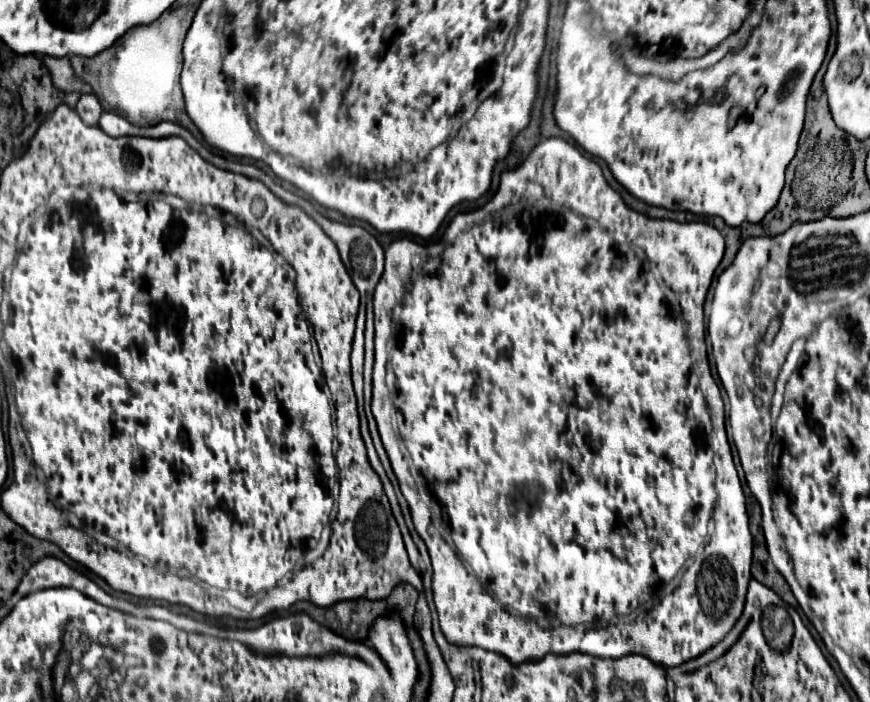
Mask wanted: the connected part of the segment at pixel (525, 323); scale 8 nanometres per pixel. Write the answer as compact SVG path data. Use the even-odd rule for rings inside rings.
M545 138L545 140L541 140L541 142L539 142L539 144L537 144L537 146L535 146L535 148L533 148L533 150L531 150L531 152L529 152L529 156L527 156L527 158L525 158L525 160L523 160L523 162L521 162L521 164L519 164L519 166L517 166L517 168L515 168L515 170L509 170L509 172L503 172L503 174L501 174L501 184L499 184L499 188L497 188L497 192L495 192L495 196L493 196L493 198L491 198L491 200L489 200L489 202L487 202L487 204L485 204L485 206L483 206L483 208L479 208L479 210L473 210L473 212L467 212L467 214L457 214L457 216L455 216L455 218L453 218L453 222L451 222L451 224L449 224L449 228L447 228L447 232L445 232L445 234L443 234L443 238L441 238L441 240L439 240L439 244L435 244L435 246L429 246L429 248L431 248L431 250L429 250L429 252L427 252L427 249L426 249L426 247L425 247L425 246L422 246L422 245L420 245L420 244L419 244L419 243L417 243L417 242L416 242L416 241L414 241L414 240L413 240L413 239L411 239L411 238L409 238L409 237L406 237L406 236L402 236L402 237L401 237L401 238L397 238L397 239L396 239L396 240L394 240L394 241L393 241L393 242L392 242L392 243L391 243L391 244L389 244L389 245L388 245L388 246L386 246L386 247L384 247L384 255L385 255L385 265L384 265L384 272L383 272L383 274L382 274L382 277L381 277L381 279L380 279L380 280L379 280L379 283L378 283L378 284L377 284L377 286L376 286L376 288L375 288L375 296L373 296L373 306L375 306L375 366L373 366L373 402L371 402L371 406L373 406L373 416L375 416L375 420L377 420L377 422L379 422L379 424L381 424L381 426L379 426L379 434L381 434L381 440L383 440L383 446L385 446L385 452L387 452L387 456L389 456L389 460L391 460L391 468L393 468L393 472L395 472L395 476L397 476L397 480L399 480L399 488L401 488L401 494L403 494L403 496L405 496L405 500L407 500L407 504L409 504L409 510L411 510L411 518L413 518L413 524L415 524L415 530L417 530L417 532L419 532L419 536L421 536L421 538L423 538L423 542L425 542L425 544L427 544L427 550L429 550L429 556L431 556L431 564L433 564L433 580L431 580L431 590L433 590L433 600L435 600L435 606L437 606L437 614L439 614L439 624L441 624L441 632L445 632L445 638L447 638L447 642L449 642L449 644L455 644L455 646L463 646L463 648L469 648L469 646L477 646L477 648L483 648L483 650L487 650L487 652L495 652L495 654L501 654L501 656L505 656L505 658L507 658L507 660L511 660L511 664L515 664L515 666L519 666L519 664L523 664L523 662L527 662L527 660L541 660L541 658L543 658L543 656L547 656L547 654L571 654L571 652L583 652L583 654L591 654L591 656L603 656L603 658L619 658L619 656L625 656L625 654L641 654L641 656L653 656L653 658L651 658L651 660L653 660L653 662L655 662L655 664L659 664L659 666L663 666L663 668L673 668L673 666L679 666L679 664L683 664L683 662L687 662L687 660L693 660L693 658L697 658L697 656L701 656L701 654L703 654L703 652L707 652L707 650L711 650L711 648L713 648L713 646L715 646L715 644L717 644L717 642L721 642L721 640L723 640L723 638L725 638L725 636L727 636L727 634L729 634L729 630L731 630L731 628L733 628L733 626L735 626L735 622L737 622L737 620L739 620L739 616L741 616L741 614L743 614L743 606L745 606L745 594L747 594L747 584L749 584L749 580L751 580L751 556L753 556L753 536L751 536L751 532L749 532L749 522L747 522L747 520L749 520L749 518L747 518L747 508L745 508L745 496L743 496L743 490L741 490L741 484L739 484L739 478L737 478L737 470L735 470L735 466L733 466L733 458L731 458L731 448L729 448L729 442L727 442L727 434L725 434L725 405L724 405L724 402L723 402L723 400L721 400L721 392L719 392L719 388L717 388L717 384L715 384L715 380L713 380L713 376L709 376L709 374L711 374L711 370L709 370L709 360L708 360L708 352L707 352L707 346L706 346L706 343L705 343L705 331L706 331L706 326L705 326L705 324L703 324L703 304L705 304L705 299L706 299L706 296L707 296L707 292L708 292L708 290L709 290L709 286L711 286L711 280L713 280L713 272L715 272L715 268L717 268L717 266L719 266L719 262L721 262L721 258L723 258L723 244L725 244L725 240L723 240L723 236L721 236L721 234L719 234L719 230L715 230L715 228L713 228L713 226L709 226L709 224L703 224L703 222L691 222L691 224L679 224L679 222L671 222L671 220L655 220L655 218L647 218L647 216L643 216L643 214L639 214L639 212L635 212L635 210L631 210L631 208L627 208L627 206L625 206L625 202L623 202L623 200L621 200L621 196L619 196L619 194L617 194L617 192L615 192L615 190L613 190L613 188L611 188L611 186L609 186L609 184L607 184L607 182L605 182L605 178L603 178L603 174L601 174L601 168L599 168L599 166L597 166L597 164L595 164L595 162L593 162L593 160L589 160L589 158L585 158L585 156L581 156L581 154L579 154L579 150L577 150L577 148L575 148L575 146L571 146L571 144L569 144L569 142L565 142L565 140L563 140L563 138ZM412 256L419 256L419 258L420 258L420 259L421 259L421 260L427 260L427 259L428 259L428 256L433 256L433 258L429 258L429 260L427 260L427 264L425 264L425 266L423 266L423 270L414 270L414 268L413 268L413 262L415 262L415 260L414 260L414 258L413 258L413 260L412 260ZM401 300L403 300L403 308L401 308L401 326L403 326L403 330L401 330L401 333L400 333L400 334L398 334L398 333L397 333L397 332L396 332L396 333L395 333L395 334L394 334L394 335L395 335L395 337L396 337L396 338L397 338L397 343L395 343L395 344L394 344L394 347L392 347L392 348L391 348L391 352L389 352L389 361L388 361L388 365L387 365L387 348L385 348L385 344L387 344L387 338L389 338L389 330L391 330L391 310L393 310L393 306L395 306L395 304L399 304L399 302L401 302ZM385 370L387 370L387 373L388 373L388 372L389 372L389 371L393 371L393 372L395 372L395 376L397 376L397 379L396 379L396 387L395 387L395 388L389 388L389 387L388 387L388 390L389 390L389 396L387 396L387 386L385 386ZM389 400L390 400L390 401L392 401L392 402L393 402L393 405L394 405L394 400L395 400L395 406L397 406L397 408L399 408L399 412L401 412L401 416L403 416L403 420L401 420L401 422L399 422L399 430L398 430L398 423L397 423L397 417L396 417L396 416L397 416L397 414L395 414L395 413L396 413L396 411L395 411L395 410L396 410L396 408L395 408L395 407L394 407L394 412L393 412L393 414L392 414L392 417L391 417L391 420L389 420L389 408L391 408L391 406L389 406ZM531 480L539 480L539 484L535 484L535 488L539 488L539 492L535 492L535 490L533 490L533 488L531 488L531 486L529 486L529 484L531 484ZM711 496L713 496L713 504L711 504L711 506L709 506L709 508L707 508L707 510L709 510L709 518L707 518L707 520L715 520L715 532L713 532L713 536L711 536L711 542L707 542L707 540L705 540L705 536L699 536L699 534L697 534L697 526L699 526L699 522L703 522L703 518L699 518L699 510L705 510L705 508L701 508L701 506L703 506L703 504L705 504L705 502L711 502ZM434 498L435 498L435 500L437 500L437 502L439 502L439 506L441 506L441 510L443 510L443 514L445 514L445 518L447 518L447 522L449 522L449 530L451 530L451 534L441 534L441 531L440 531L440 526L439 526L439 525L440 525L440 521L441 521L441 516L439 516L439 517L433 517L433 516L432 516L432 512L431 512L431 520L432 520L432 524L431 524L431 520L429 520L429 508L430 508L430 511L431 511L431 504L432 504L432 502L433 502L433 501L434 501ZM443 539L444 539L444 540L445 540L445 541L446 541L446 542L447 542L447 543L448 543L448 544L449 544L449 545L451 545L451 546L452 546L452 547L453 547L453 548L454 548L454 546L453 546L453 544L455 544L455 550L457 550L457 554L459 554L459 556L461 556L461 560L465 560L465 562L467 562L467 564L469 564L469 568L471 568L471 570L473 570L473 574L475 574L475 576L477 576L477 578L475 578L475 576L473 576L473 574L469 574L469 570L467 570L467 568L465 568L465 564L463 564L463 562L461 562L461 560L459 560L459 556L457 556L457 554L455 554L455 552L453 552L453 550L451 550L451 548L449 548L449 546L447 546L447 544L445 544L445 546L443 546ZM699 550L701 550L701 554L703 554L703 556L699 556L699 566L697 566L697 564L693 564L693 566L691 566L691 568L689 568L689 570L687 570L687 572L685 572L685 576L683 576L683 584L679 584L679 588L677 588L677 590L675 590L675 592L673 592L673 594L669 594L669 596L665 596L665 598L661 598L661 600L659 600L659 604L655 604L655 606L653 606L653 608L651 608L651 610L645 610L645 612L641 612L641 614L639 614L639 616L637 616L637 620L635 620L635 622L629 622L629 624L625 624L625 622L619 622L619 624L609 624L609 622L611 622L611 620L613 620L613 616L627 616L627 614L631 614L631 612L633 612L633 610L637 610L637 608L639 608L639 606L643 606L643 604L645 604L645 602L649 602L649 600L651 600L651 598L653 598L653 594L655 594L655 586L657 586L657 584L659 584L659 586L661 586L661 584L669 584L669 582L671 582L671 580L673 580L673 578L675 578L675 576L677 576L677 572L679 572L679 568L681 568L681 566L683 566L683 564L685 564L685 562L687 562L687 560L689 560L689 558L695 558L695 556L697 556L697 552L699 552ZM537 620L539 620L539 622L543 622L543 620L557 620L557 622L559 622L559 628L553 628L553 630L545 630L545 628L541 628L541 626L539 626L539 624L537 624ZM575 624L583 624L583 626L585 626L585 628L579 628L579 630L577 630L577 628L573 628L573 626L575 626Z

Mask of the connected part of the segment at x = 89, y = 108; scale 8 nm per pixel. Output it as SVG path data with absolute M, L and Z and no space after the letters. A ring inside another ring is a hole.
M83 94L77 102L77 108L75 108L81 116L81 120L87 124L87 126L97 126L99 122L99 116L103 112L99 100L95 98L95 94Z

